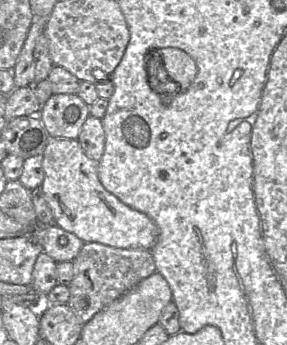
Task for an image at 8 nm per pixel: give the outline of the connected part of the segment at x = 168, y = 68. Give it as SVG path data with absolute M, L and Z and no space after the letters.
M177 47L153 49L149 53L153 55L155 51L159 51L156 58L159 58L163 70L158 71L158 78L168 83L172 81L177 86L189 87L197 75L197 65L194 59Z

